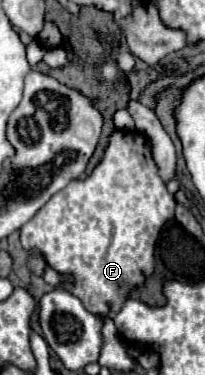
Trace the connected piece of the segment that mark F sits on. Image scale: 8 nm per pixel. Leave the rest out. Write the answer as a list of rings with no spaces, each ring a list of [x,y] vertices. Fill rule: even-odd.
[[[115,130],[101,164],[83,180],[69,182],[61,192],[21,226],[21,244],[25,250],[37,248],[47,254],[47,262],[61,274],[69,274],[79,286],[67,286],[71,294],[83,300],[85,308],[93,314],[107,314],[109,304],[119,312],[131,288],[145,282],[155,264],[155,242],[163,224],[175,214],[175,198],[167,192],[165,182],[157,174],[147,138],[139,132]]]

